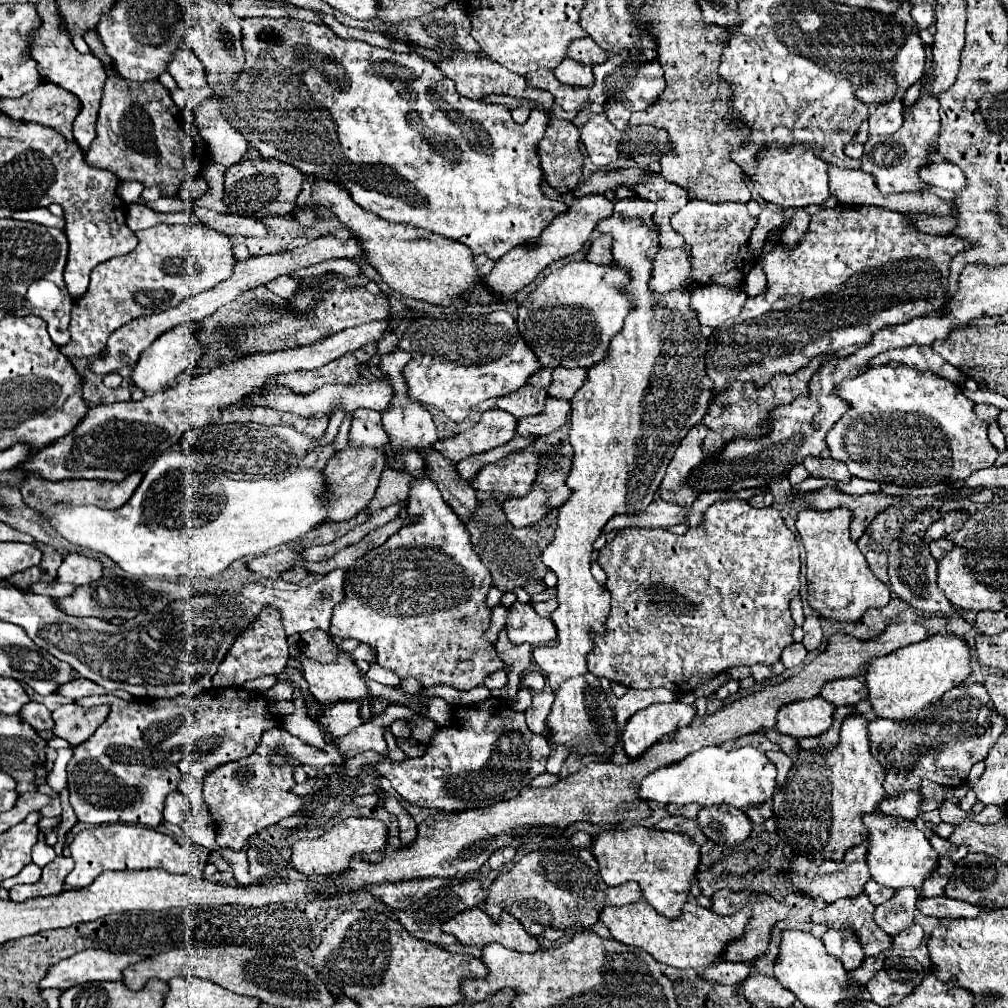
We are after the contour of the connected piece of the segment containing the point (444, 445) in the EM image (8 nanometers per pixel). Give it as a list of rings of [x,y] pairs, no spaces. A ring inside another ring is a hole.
[[[488,410],[482,414],[480,422],[472,430],[438,440],[434,444],[434,450],[438,450],[452,462],[460,462],[468,456],[508,444],[514,436],[516,436],[516,418],[502,410]]]

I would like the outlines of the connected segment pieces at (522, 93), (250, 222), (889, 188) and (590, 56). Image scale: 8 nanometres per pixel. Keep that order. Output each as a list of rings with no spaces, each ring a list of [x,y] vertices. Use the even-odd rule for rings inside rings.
[[[410,44],[410,46],[412,46],[412,50],[418,50],[420,54],[428,54],[430,58],[434,58],[438,68],[448,78],[452,78],[456,82],[456,90],[460,94],[472,98],[472,100],[480,100],[486,94],[508,94],[508,96],[514,96],[514,98],[528,98],[528,100],[536,102],[544,110],[548,110],[554,104],[554,98],[548,92],[530,90],[530,86],[526,86],[524,76],[518,76],[518,74],[506,70],[504,66],[486,60],[484,54],[454,54],[454,58],[442,58],[442,54],[434,54],[434,50],[422,50],[422,48],[416,48],[414,44]]]
[[[194,208],[194,216],[198,216],[202,222],[212,226],[214,230],[230,236],[256,236],[256,238],[266,236],[266,228],[256,218],[246,218],[236,214],[218,214],[208,208]]]
[[[918,98],[918,102],[907,108],[903,113],[904,124],[892,136],[876,136],[868,138],[864,144],[862,170],[874,176],[876,186],[884,194],[894,192],[926,192],[930,184],[920,180],[918,172],[930,164],[928,154],[934,152],[938,132],[940,132],[940,116],[938,116],[938,100],[936,98]]]
[[[584,38],[584,40],[574,40],[570,44],[570,50],[568,50],[570,58],[574,60],[582,60],[584,64],[598,64],[598,62],[606,62],[608,60],[608,52],[602,50],[594,40],[590,38]]]

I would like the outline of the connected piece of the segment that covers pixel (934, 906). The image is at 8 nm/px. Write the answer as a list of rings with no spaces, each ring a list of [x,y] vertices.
[[[936,896],[936,898],[922,898],[918,902],[918,910],[924,916],[934,916],[934,918],[974,918],[978,916],[984,908],[980,906],[970,906],[966,902],[950,900],[946,896]]]

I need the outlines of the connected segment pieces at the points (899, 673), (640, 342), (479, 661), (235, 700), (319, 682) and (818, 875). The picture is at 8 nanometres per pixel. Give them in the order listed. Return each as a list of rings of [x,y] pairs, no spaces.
[[[936,634],[922,642],[894,650],[884,658],[874,658],[866,674],[866,686],[870,690],[868,700],[880,718],[908,720],[916,712],[936,704],[944,692],[956,688],[972,674],[970,646],[966,640],[954,634]]]
[[[634,197],[622,200],[622,204],[622,213],[614,210],[612,216],[600,220],[596,228],[602,234],[610,234],[614,238],[614,262],[626,268],[632,276],[632,282],[624,290],[626,294],[630,294],[630,298],[634,298],[634,310],[626,316],[622,332],[612,340],[608,358],[588,370],[584,386],[572,400],[570,444],[574,448],[574,458],[570,476],[566,478],[572,496],[560,506],[554,542],[542,552],[542,562],[558,576],[558,608],[550,614],[558,630],[558,642],[554,648],[540,646],[534,650],[534,662],[540,666],[554,692],[554,704],[546,718],[546,726],[550,732],[548,740],[554,748],[564,746],[580,756],[604,756],[614,746],[618,746],[622,734],[622,728],[616,726],[614,708],[608,704],[600,680],[586,666],[586,656],[594,648],[592,634],[606,634],[604,622],[610,612],[610,592],[606,590],[606,586],[598,584],[590,574],[592,544],[612,516],[640,514],[642,510],[646,510],[646,506],[654,500],[654,494],[664,478],[666,466],[670,464],[674,450],[678,448],[678,442],[690,428],[702,422],[710,406],[710,380],[706,378],[704,368],[706,338],[700,334],[696,314],[688,306],[690,292],[680,290],[678,294],[666,294],[666,298],[660,298],[662,306],[654,306],[654,294],[648,292],[654,254],[660,246],[656,226],[654,222],[650,222],[655,211],[655,202]]]
[[[394,350],[380,356],[378,368],[382,376],[392,384],[394,398],[390,410],[382,412],[382,424],[390,436],[390,446],[402,456],[406,472],[414,476],[408,498],[408,516],[416,518],[408,526],[402,526],[386,544],[372,548],[366,556],[356,560],[346,572],[346,602],[334,608],[330,634],[336,638],[356,638],[376,650],[380,666],[394,670],[400,678],[414,676],[422,682],[424,688],[448,684],[456,690],[472,690],[484,684],[484,678],[496,670],[506,670],[506,664],[498,656],[492,642],[484,638],[484,632],[490,628],[490,608],[486,606],[486,594],[492,586],[492,574],[482,564],[480,556],[474,554],[470,534],[464,528],[462,520],[454,510],[444,504],[436,484],[424,474],[424,458],[418,454],[420,448],[432,448],[438,440],[436,426],[430,412],[412,400],[406,390],[406,380],[402,376],[404,366],[410,362],[410,352]]]
[[[240,688],[202,692],[194,698],[170,698],[170,700],[120,700],[118,696],[92,696],[86,704],[108,704],[110,714],[98,726],[98,730],[86,742],[72,748],[72,758],[68,762],[68,790],[70,804],[84,824],[142,824],[156,828],[162,822],[162,808],[166,796],[178,788],[184,776],[194,776],[202,780],[214,766],[238,760],[254,746],[264,730],[280,726],[278,718],[270,714],[268,702],[258,692],[248,692]]]
[[[338,648],[334,662],[328,664],[304,654],[300,654],[298,660],[302,664],[302,676],[308,682],[308,690],[318,702],[326,704],[332,700],[358,700],[368,696],[358,664],[342,648]]]
[[[868,844],[862,846],[854,846],[846,852],[844,862],[822,862],[820,866],[812,864],[812,878],[810,876],[798,876],[798,874],[790,874],[788,878],[792,880],[792,884],[804,892],[810,894],[812,898],[820,896],[826,902],[836,902],[840,898],[856,898],[858,894],[864,892],[864,884],[870,880],[870,870],[866,864],[866,854],[868,854]]]

